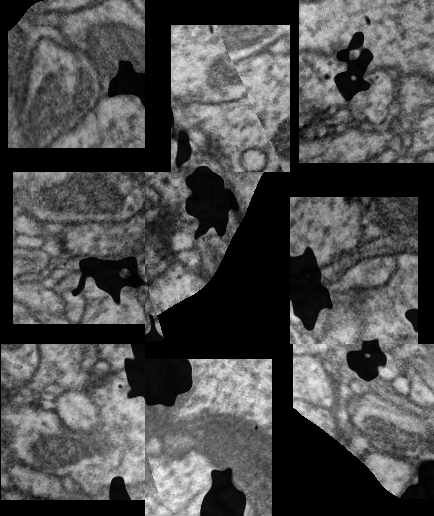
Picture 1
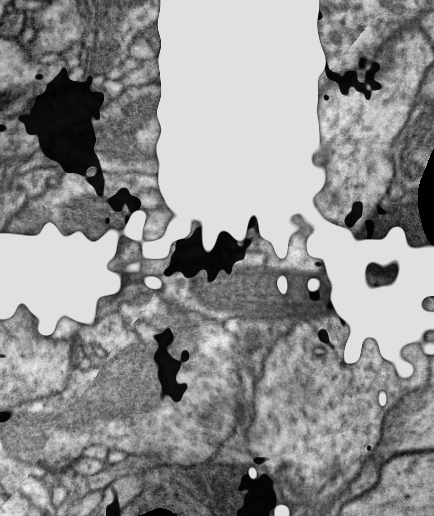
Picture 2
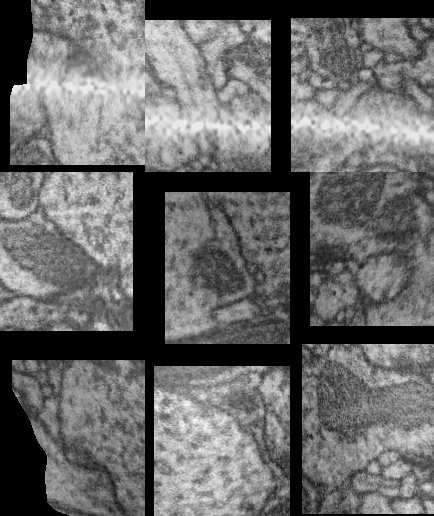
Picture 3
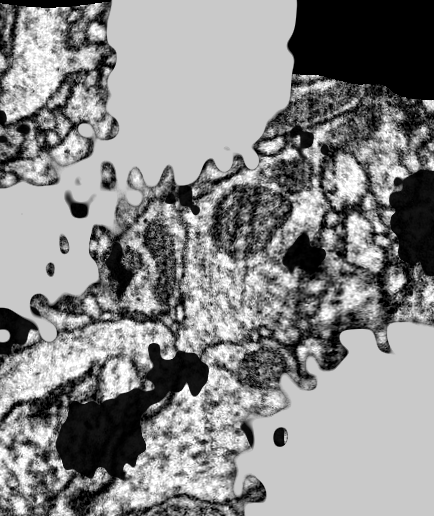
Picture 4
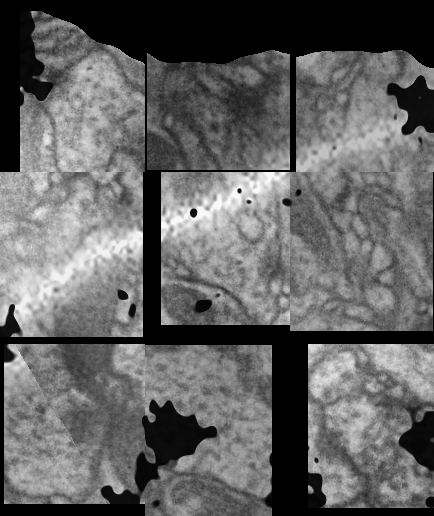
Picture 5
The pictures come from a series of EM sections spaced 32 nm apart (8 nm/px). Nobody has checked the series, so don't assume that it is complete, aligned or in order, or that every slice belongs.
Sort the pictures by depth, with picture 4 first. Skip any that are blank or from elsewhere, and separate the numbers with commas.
4, 3, 2, 5, 1

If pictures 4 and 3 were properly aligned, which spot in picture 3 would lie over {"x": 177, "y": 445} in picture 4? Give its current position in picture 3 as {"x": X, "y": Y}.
{"x": 120, "y": 159}

